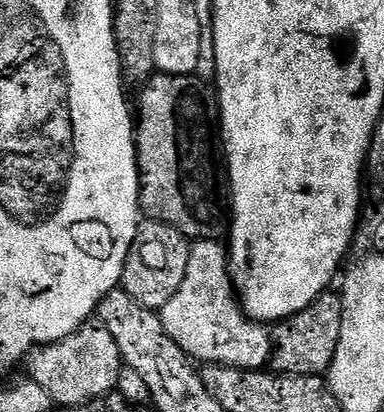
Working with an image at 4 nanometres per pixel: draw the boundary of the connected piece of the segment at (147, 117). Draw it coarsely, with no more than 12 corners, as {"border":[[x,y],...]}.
{"border":[[151,75],[139,208],[188,240],[228,233],[214,85]]}

